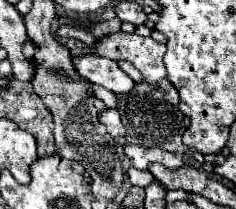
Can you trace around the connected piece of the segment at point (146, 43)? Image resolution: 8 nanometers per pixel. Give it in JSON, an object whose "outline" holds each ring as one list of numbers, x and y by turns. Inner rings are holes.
{"outline":[[111,33,103,39,97,39,95,45,93,45,93,53,99,55,99,57,107,57,107,59,113,59,113,61,129,61,133,63,145,77,147,83,159,83,159,79,165,77,165,65,163,65,163,55,165,55,165,45,163,43,157,43,153,41,151,37,139,37,137,33]]}

